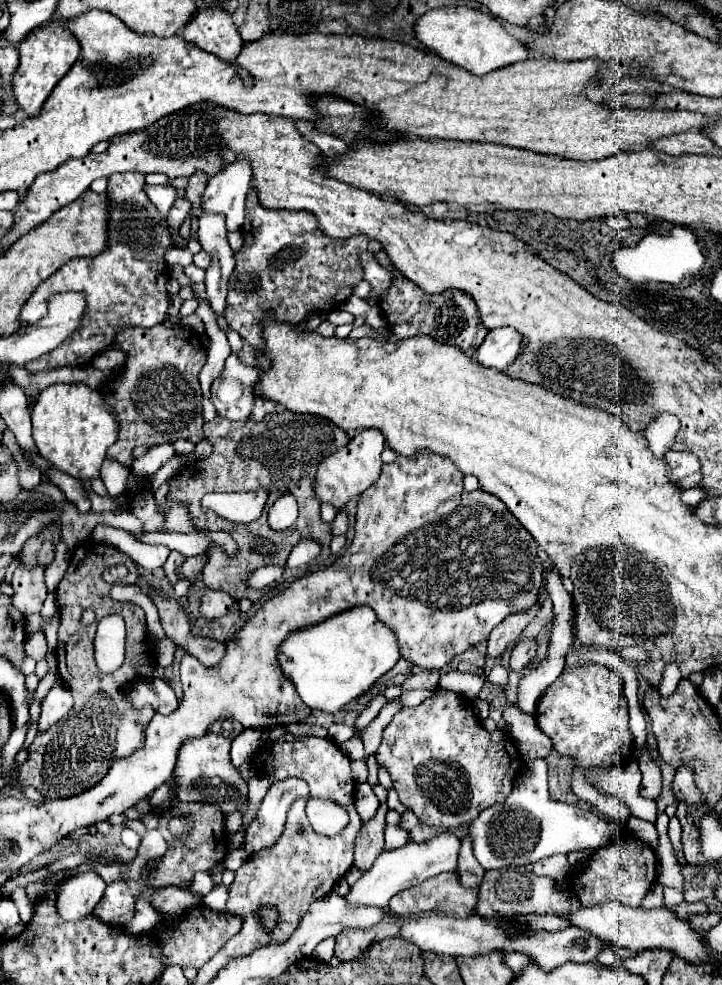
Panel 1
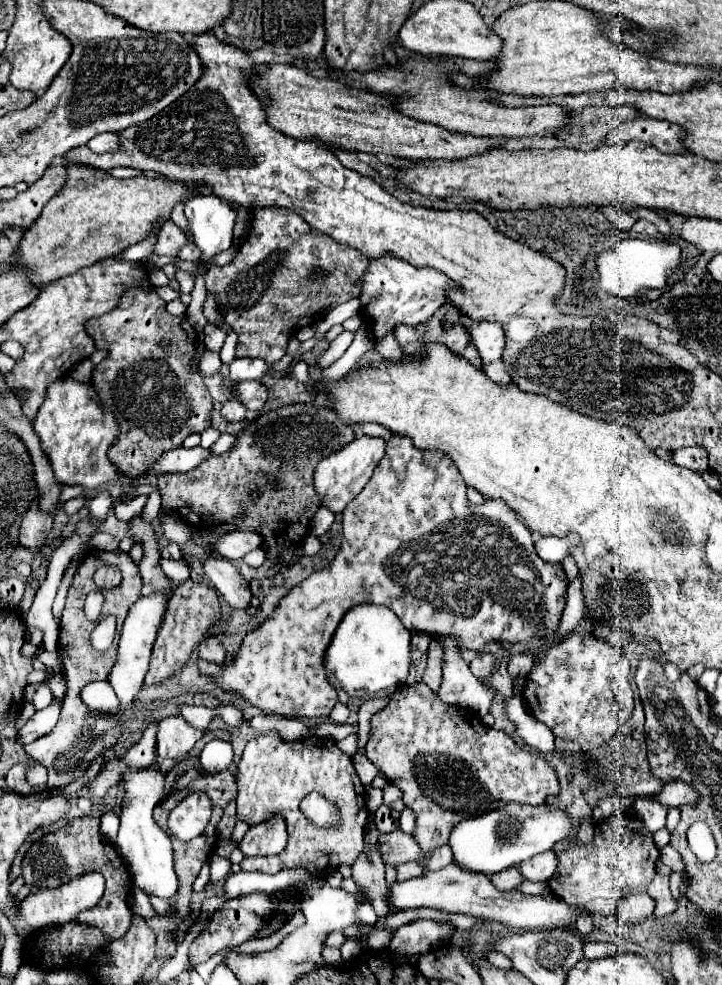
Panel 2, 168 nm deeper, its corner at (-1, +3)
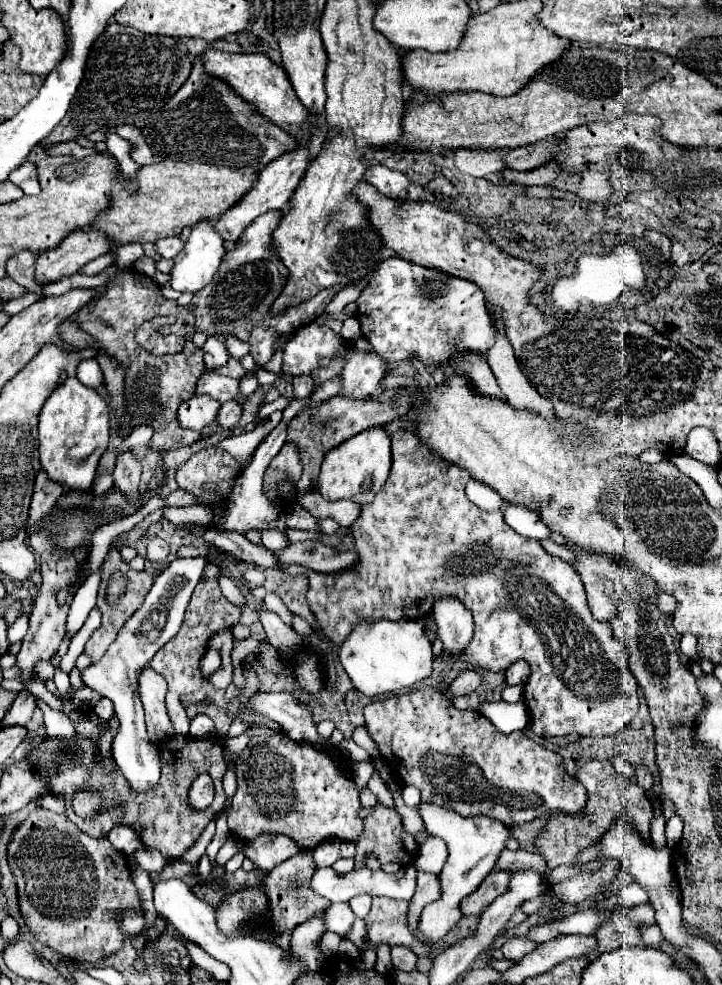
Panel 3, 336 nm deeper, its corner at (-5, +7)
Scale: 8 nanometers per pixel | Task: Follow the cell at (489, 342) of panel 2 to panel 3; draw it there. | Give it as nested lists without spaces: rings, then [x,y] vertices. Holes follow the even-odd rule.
[[[390,257],[378,265],[374,277],[362,289],[356,303],[358,303],[358,321],[362,325],[362,335],[372,343],[376,353],[388,363],[408,361],[410,355],[418,355],[418,359],[424,365],[434,367],[446,361],[446,357],[450,357],[450,353],[454,353],[456,349],[486,353],[494,345],[496,329],[492,327],[490,315],[486,315],[484,291],[478,285],[466,279],[450,277],[446,273],[408,263],[398,257]]]

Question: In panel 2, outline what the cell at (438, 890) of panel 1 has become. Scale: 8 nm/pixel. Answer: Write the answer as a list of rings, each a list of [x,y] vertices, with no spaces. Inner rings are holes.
[[[408,862],[397,868],[397,881],[402,882],[408,879],[418,877],[422,873],[422,869],[414,862]]]

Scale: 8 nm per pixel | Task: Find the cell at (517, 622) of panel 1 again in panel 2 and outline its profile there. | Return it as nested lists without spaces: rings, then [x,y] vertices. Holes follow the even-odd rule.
[[[478,655],[468,667],[470,667],[470,671],[472,671],[474,677],[484,679],[484,677],[488,677],[488,675],[492,673],[492,669],[494,669],[494,657],[492,657],[492,655]]]

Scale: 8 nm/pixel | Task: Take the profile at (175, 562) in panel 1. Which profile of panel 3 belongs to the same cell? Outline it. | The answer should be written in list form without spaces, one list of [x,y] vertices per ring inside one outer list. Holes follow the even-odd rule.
[[[160,537],[150,539],[150,543],[148,543],[148,559],[150,561],[164,561],[168,555],[170,555],[170,547],[164,539],[160,539]]]

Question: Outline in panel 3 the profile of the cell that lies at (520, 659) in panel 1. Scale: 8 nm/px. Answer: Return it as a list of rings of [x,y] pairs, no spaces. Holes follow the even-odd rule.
[[[516,661],[514,665],[510,665],[510,669],[506,669],[506,683],[508,685],[522,685],[526,683],[530,677],[530,665],[526,665],[526,661]]]

